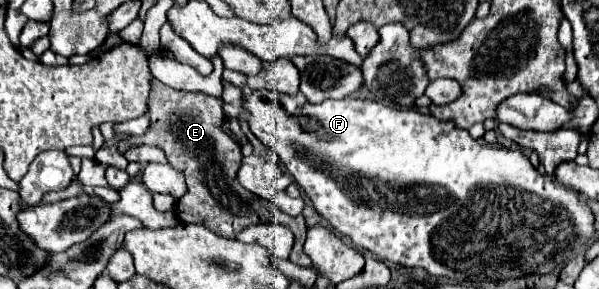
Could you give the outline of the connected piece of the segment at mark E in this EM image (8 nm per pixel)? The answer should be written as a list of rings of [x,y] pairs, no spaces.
[[[152,80],[148,108],[150,108],[150,132],[146,132],[142,140],[122,140],[120,154],[130,144],[142,144],[142,142],[154,144],[166,152],[168,164],[180,170],[186,176],[188,184],[188,192],[178,200],[176,206],[180,222],[204,224],[208,230],[226,238],[236,238],[238,230],[250,224],[262,224],[262,222],[284,224],[294,234],[294,248],[290,252],[290,262],[304,268],[312,268],[312,260],[304,252],[304,240],[308,230],[304,216],[288,216],[274,202],[264,200],[248,192],[244,186],[240,186],[236,172],[242,164],[242,152],[240,146],[220,130],[220,124],[224,122],[224,112],[222,112],[222,102],[218,98],[208,94],[178,92],[164,86],[158,80]]]

